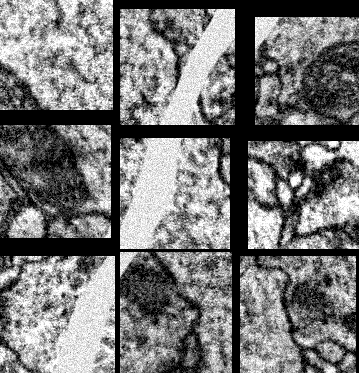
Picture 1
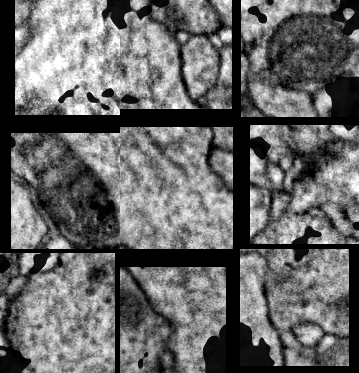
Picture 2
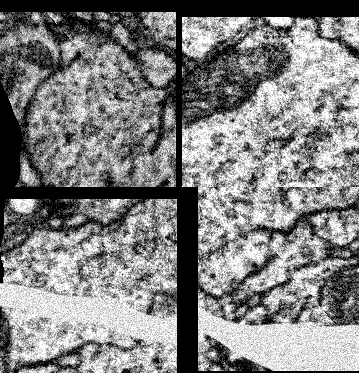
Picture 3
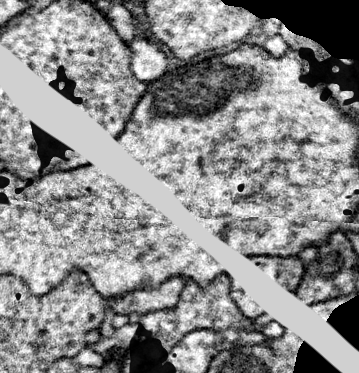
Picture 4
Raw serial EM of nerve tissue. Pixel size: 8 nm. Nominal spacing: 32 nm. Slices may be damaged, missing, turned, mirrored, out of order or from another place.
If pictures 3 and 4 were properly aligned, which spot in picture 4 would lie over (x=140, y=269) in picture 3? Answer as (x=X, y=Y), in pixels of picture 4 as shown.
(x=67, y=236)

